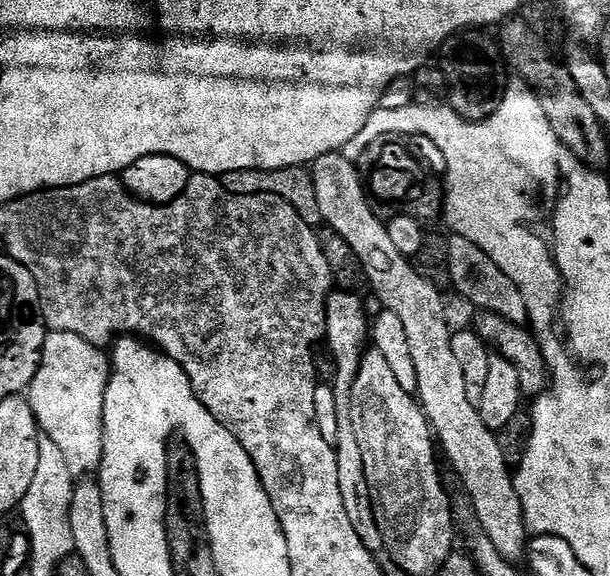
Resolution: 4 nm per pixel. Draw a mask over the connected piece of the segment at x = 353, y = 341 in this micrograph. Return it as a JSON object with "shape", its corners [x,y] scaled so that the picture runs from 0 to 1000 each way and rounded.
{"shape":[[[548,505],[534,523],[534,582],[531,599],[541,604],[541,620],[548,625],[548,670],[544,681],[549,696],[549,720],[556,731],[556,755],[546,776],[551,790],[551,811],[557,832],[557,866],[564,866],[564,887],[570,894],[570,908],[584,929],[603,950],[603,957],[615,964],[628,958],[626,931],[613,894],[613,875],[607,865],[603,832],[597,825],[597,793],[590,790],[590,773],[584,769],[584,755],[577,741],[574,719],[574,686],[577,665],[587,649],[587,637],[593,628],[597,601],[603,592],[603,550],[593,531],[589,510],[580,505]]]}

